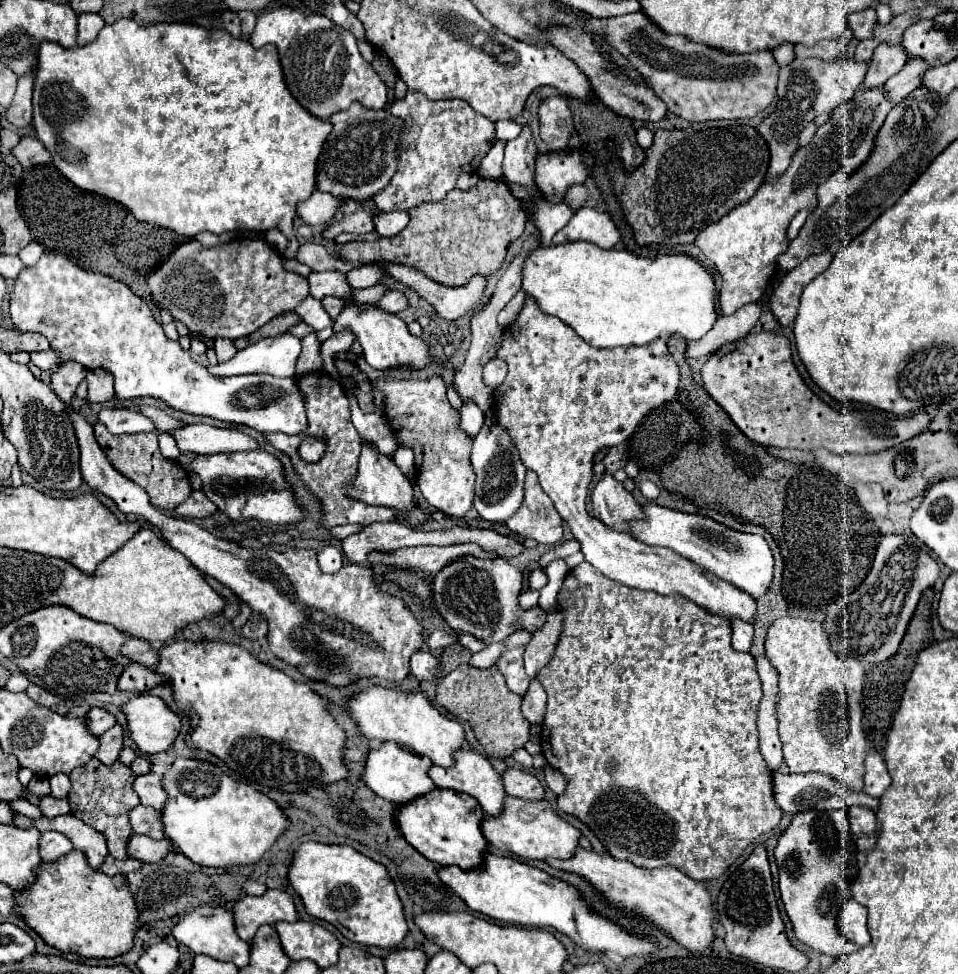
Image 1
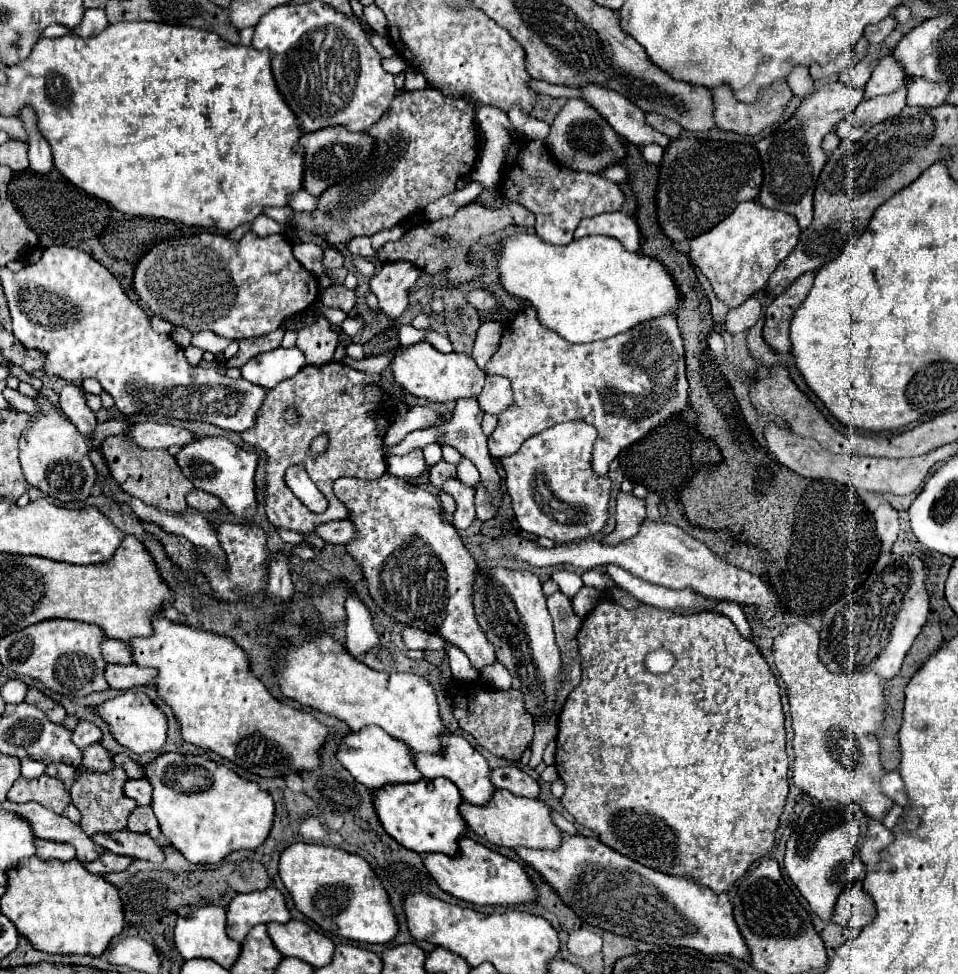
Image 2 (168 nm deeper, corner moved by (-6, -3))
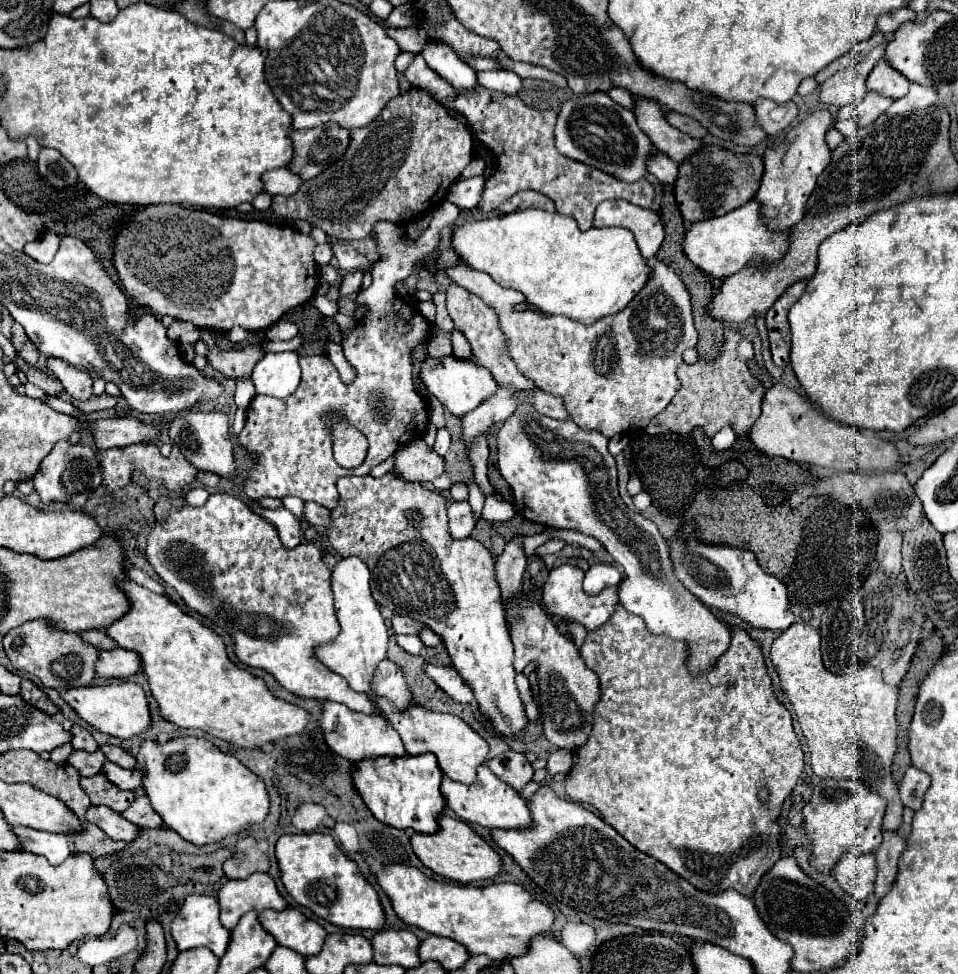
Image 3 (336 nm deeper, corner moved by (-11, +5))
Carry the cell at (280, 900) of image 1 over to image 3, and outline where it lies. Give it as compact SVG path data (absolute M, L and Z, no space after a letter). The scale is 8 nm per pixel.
M252 873L244 881L228 881L218 891L218 903L220 921L228 931L232 931L248 911L282 911L286 907L284 897L278 893L278 887L268 873Z

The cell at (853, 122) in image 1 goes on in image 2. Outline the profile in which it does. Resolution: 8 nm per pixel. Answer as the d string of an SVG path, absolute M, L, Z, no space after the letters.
M755 201L739 205L717 229L691 239L689 259L709 279L715 295L729 307L741 305L751 295L765 289L767 279L773 275L777 265L793 251L801 235L795 217L765 209Z

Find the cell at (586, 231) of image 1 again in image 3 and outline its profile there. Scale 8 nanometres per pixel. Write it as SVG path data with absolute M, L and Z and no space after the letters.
M624 199L604 201L596 207L594 227L626 227L634 233L640 253L650 259L656 255L662 239L664 227L658 213L642 209Z

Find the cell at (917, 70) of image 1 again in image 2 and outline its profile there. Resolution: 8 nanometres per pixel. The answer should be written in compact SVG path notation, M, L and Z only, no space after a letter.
M901 87L897 93L891 93L889 97L863 99L859 107L853 111L851 121L855 127L871 127L879 121L899 115L903 107L905 107L905 87Z

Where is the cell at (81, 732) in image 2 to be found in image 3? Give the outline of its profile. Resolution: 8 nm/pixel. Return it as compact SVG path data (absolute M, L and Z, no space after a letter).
M74 725L72 733L74 733L74 737L72 737L72 747L74 749L86 749L86 751L96 751L98 749L98 743L90 735L90 731L84 729L82 725Z

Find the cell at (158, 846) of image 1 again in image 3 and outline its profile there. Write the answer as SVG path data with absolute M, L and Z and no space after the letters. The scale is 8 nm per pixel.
M90 805L90 809L86 811L86 821L94 823L96 827L100 827L108 837L116 839L116 841L134 841L140 833L140 827L136 827L134 823L126 821L120 813L108 809L108 807L94 807Z

